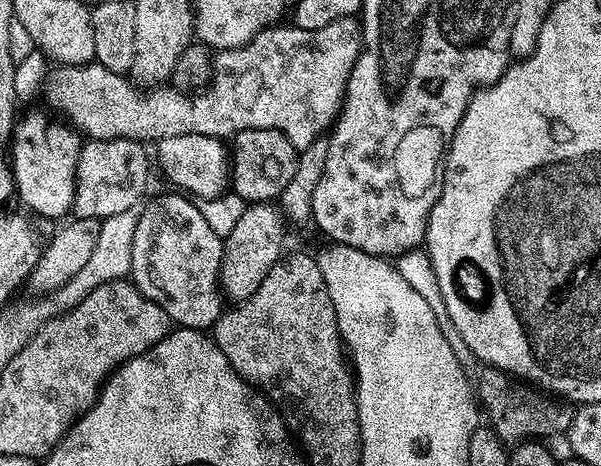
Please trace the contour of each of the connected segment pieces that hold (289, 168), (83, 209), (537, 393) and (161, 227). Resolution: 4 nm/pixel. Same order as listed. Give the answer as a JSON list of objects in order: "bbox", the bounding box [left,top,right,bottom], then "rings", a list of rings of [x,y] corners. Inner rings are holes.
[{"bbox":[230,130,298,202],"rings":[[[242,130],[230,140],[230,188],[245,202],[272,202],[294,178],[298,149],[278,130]]]},{"bbox":[72,139,150,221],"rings":[[[89,139],[80,149],[72,212],[82,220],[102,221],[137,207],[145,199],[144,191],[148,188],[150,152],[144,148],[147,147],[139,140]]]},{"bbox":[474,366,577,442],"rings":[[[484,366],[479,370],[480,377],[475,377],[474,391],[486,413],[487,423],[499,434],[501,440],[523,442],[533,438],[553,436],[559,432],[567,433],[577,411],[569,401],[510,376],[500,368]]]},{"bbox":[130,191,226,330],"rings":[[[168,191],[172,192],[143,205],[134,230],[130,279],[147,300],[166,310],[173,325],[208,330],[226,308],[220,291],[224,242],[202,218],[195,202],[179,191]]]}]

